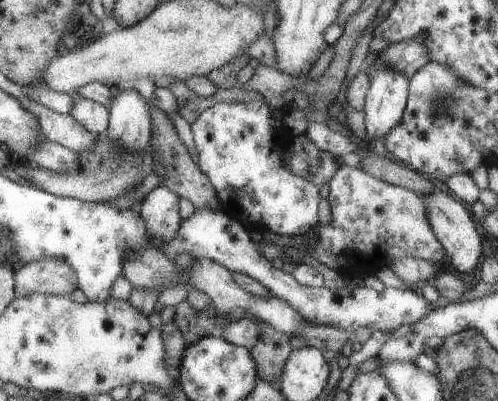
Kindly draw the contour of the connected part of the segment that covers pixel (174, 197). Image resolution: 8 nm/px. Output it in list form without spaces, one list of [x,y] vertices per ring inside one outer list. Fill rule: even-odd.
[[[162,185],[154,186],[144,197],[139,210],[149,237],[164,245],[171,241],[183,221],[179,213],[179,196]]]

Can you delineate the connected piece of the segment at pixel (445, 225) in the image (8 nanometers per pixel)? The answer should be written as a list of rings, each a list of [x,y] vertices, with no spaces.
[[[433,190],[431,193],[424,195],[423,205],[432,230],[434,230],[438,240],[441,240],[442,246],[446,249],[456,270],[459,270],[462,274],[472,274],[472,271],[480,262],[482,240],[476,232],[476,224],[474,224],[470,212],[464,208],[462,202],[458,202],[442,190]]]

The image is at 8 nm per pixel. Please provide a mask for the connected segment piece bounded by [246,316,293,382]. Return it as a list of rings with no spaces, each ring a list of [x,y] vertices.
[[[246,316],[246,318],[251,318],[260,328],[261,335],[250,348],[257,364],[258,376],[262,376],[268,382],[280,380],[284,363],[293,351],[290,336],[272,328],[258,317]]]

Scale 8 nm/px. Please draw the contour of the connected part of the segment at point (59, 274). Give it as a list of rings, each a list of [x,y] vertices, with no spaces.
[[[56,257],[16,267],[15,298],[32,293],[70,296],[78,288],[75,270]]]

